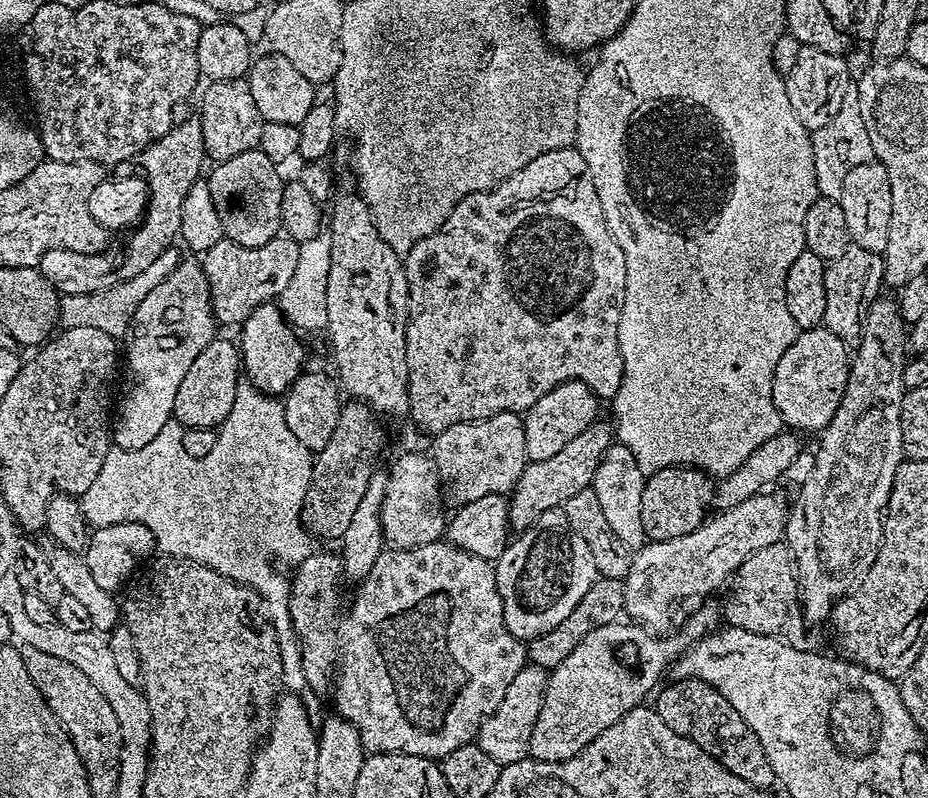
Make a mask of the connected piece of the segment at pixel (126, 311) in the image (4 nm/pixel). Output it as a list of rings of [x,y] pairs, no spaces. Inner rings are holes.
[[[173,246],[159,255],[157,259],[142,274],[137,274],[129,280],[116,280],[109,283],[100,292],[78,294],[77,296],[64,296],[60,301],[60,324],[64,328],[74,326],[95,326],[97,330],[106,330],[106,334],[120,338],[127,333],[132,326],[132,316],[138,310],[138,306],[154,286],[165,280],[171,272],[179,266],[182,253],[179,247]]]

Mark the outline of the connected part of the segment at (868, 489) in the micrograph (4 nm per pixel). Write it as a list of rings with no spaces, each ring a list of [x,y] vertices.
[[[878,298],[868,307],[864,334],[855,349],[856,357],[853,355],[850,360],[848,385],[842,394],[841,404],[829,424],[819,433],[820,449],[816,452],[816,461],[796,496],[796,504],[794,500],[791,505],[788,524],[784,528],[784,540],[792,551],[792,562],[796,569],[802,615],[809,625],[819,620],[827,621],[836,601],[848,595],[859,584],[866,570],[874,566],[884,533],[882,513],[888,506],[894,474],[904,460],[900,403],[906,391],[902,382],[906,363],[906,325],[895,299],[884,299]]]

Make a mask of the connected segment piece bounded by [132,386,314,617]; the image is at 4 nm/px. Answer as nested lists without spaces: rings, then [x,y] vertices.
[[[241,386],[234,398],[234,410],[220,425],[214,450],[199,464],[192,464],[192,472],[180,472],[180,492],[164,492],[164,528],[152,524],[160,520],[160,496],[144,496],[144,516],[140,516],[140,492],[132,500],[132,522],[145,524],[156,538],[159,551],[168,558],[193,560],[210,570],[245,584],[260,595],[280,616],[287,617],[290,576],[284,571],[295,570],[314,552],[314,536],[302,519],[312,481],[313,453],[309,452],[286,426],[284,405],[277,397],[269,396],[251,386]]]

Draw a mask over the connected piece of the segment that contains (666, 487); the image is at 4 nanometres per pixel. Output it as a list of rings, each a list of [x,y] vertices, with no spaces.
[[[691,466],[663,468],[645,479],[642,490],[642,530],[649,541],[682,538],[682,534],[690,534],[694,530],[698,530],[698,526],[703,524],[709,515],[708,507],[711,509],[713,504],[714,484],[708,473]]]

